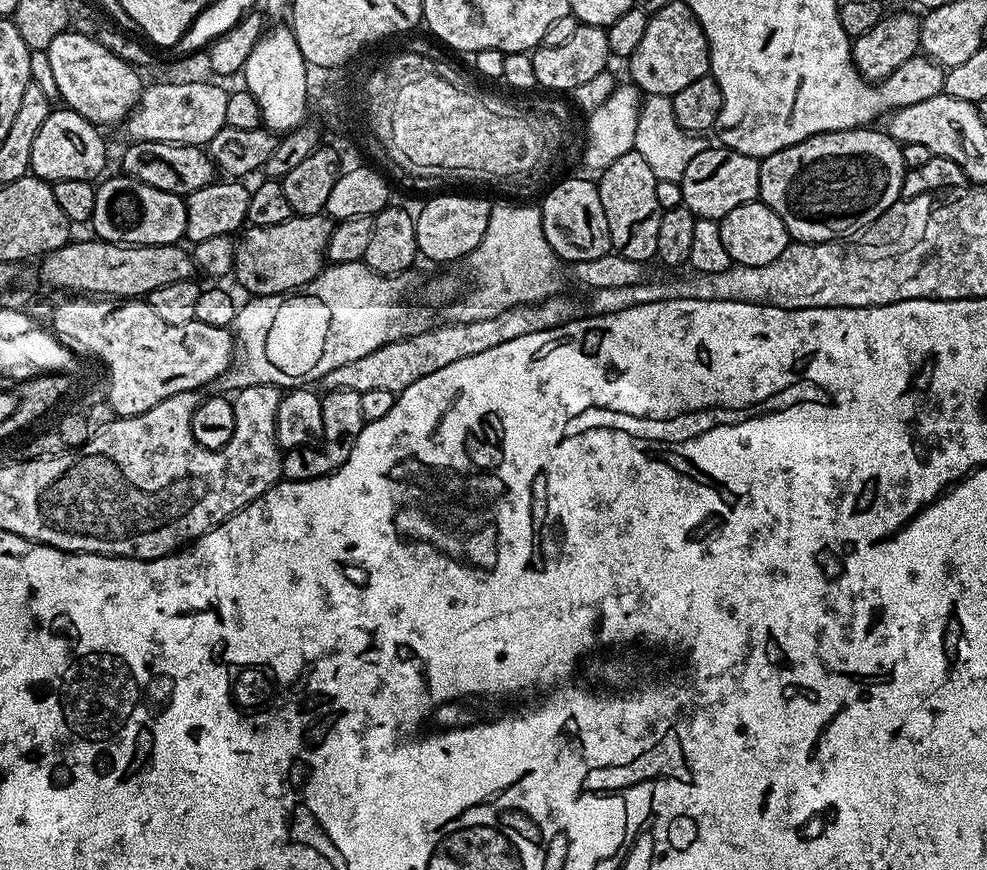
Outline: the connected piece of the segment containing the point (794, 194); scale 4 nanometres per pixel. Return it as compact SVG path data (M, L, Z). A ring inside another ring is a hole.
M865 126L863 128L842 130L841 132L823 132L817 136L806 138L794 146L786 146L782 150L778 150L774 154L770 154L760 160L759 199L766 206L770 206L770 210L774 210L774 214L778 214L778 218L782 218L788 235L793 241L826 242L827 240L852 238L874 223L883 212L892 212L895 209L896 200L899 201L901 199L900 191L902 190L902 182L904 181L906 171L904 166L904 149L892 136L888 135L887 131L880 130L880 132L875 132L876 130L875 127Z

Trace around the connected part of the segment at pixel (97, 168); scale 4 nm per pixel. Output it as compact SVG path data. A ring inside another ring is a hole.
M57 107L46 118L46 122L42 122L38 135L34 138L34 150L30 150L31 175L49 182L95 181L101 175L99 172L108 164L108 148L104 145L104 136L100 132L103 131L97 125L82 118L82 114L73 108Z

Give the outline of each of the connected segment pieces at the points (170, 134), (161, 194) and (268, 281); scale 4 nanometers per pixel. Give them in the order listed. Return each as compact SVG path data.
M204 78L181 85L156 82L143 89L140 101L126 121L128 140L152 140L158 143L207 146L218 130L226 127L226 102L229 89L207 84Z
M125 174L117 175L110 177L109 180L101 179L96 184L94 214L90 221L90 228L96 231L93 232L95 239L124 245L179 245L185 239L185 197L155 189L138 178Z
M294 214L286 222L278 222L278 226L245 227L236 245L234 280L256 298L283 296L303 288L325 267L333 227L333 221L324 214Z

